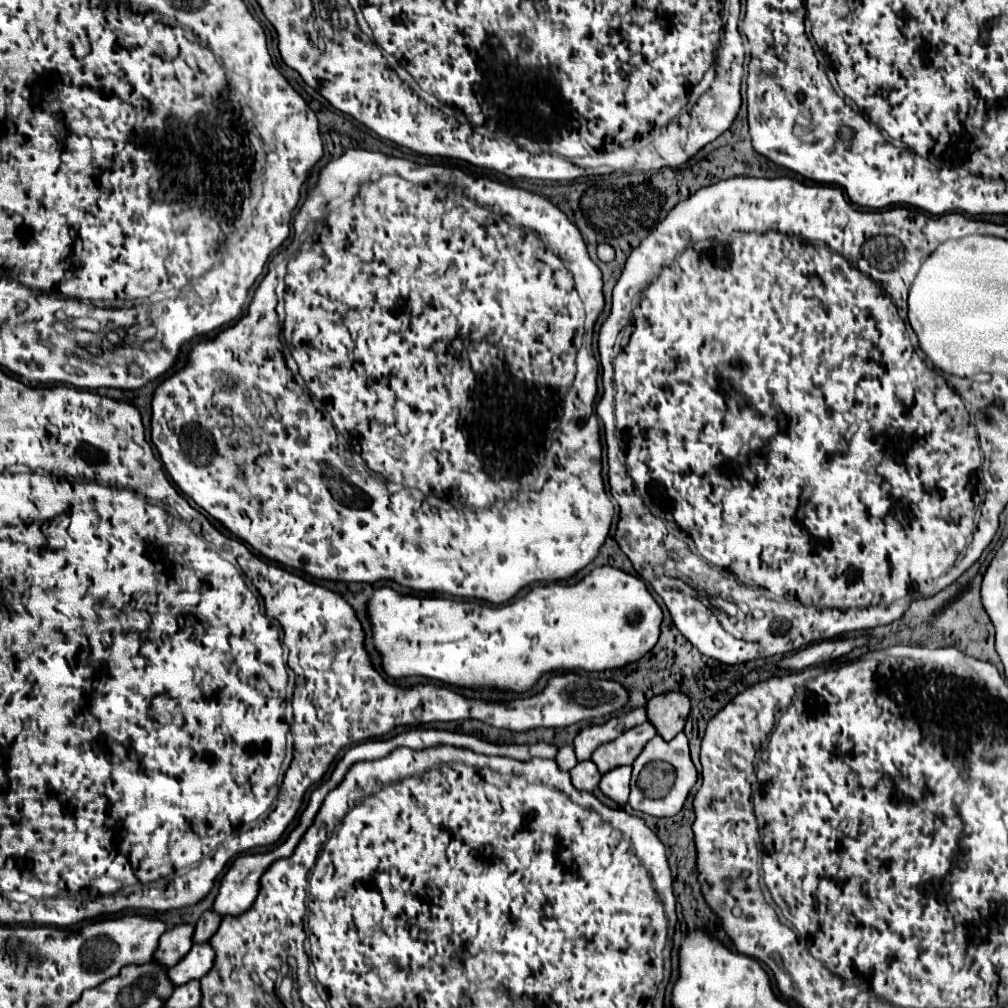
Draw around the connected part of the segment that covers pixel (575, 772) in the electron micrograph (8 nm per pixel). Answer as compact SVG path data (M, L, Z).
M590 759L584 761L584 763L578 763L570 771L570 775L572 775L572 785L576 789L584 789L584 791L594 791L598 787L598 783L600 783L600 777L602 777L598 767L592 765Z

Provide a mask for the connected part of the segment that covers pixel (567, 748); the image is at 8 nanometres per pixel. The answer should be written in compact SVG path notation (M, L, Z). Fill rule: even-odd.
M564 745L560 747L558 755L556 755L556 763L562 771L570 771L578 761L576 761L576 753L574 753L574 747L572 745Z

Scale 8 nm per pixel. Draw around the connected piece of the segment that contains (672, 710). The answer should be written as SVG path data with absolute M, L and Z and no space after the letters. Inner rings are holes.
M668 691L668 695L656 695L648 701L648 721L656 727L656 733L670 741L686 725L692 701L680 691Z

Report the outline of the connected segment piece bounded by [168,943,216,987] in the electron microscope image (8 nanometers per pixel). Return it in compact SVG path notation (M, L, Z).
M198 943L190 949L190 953L178 965L168 969L168 977L172 983L176 983L176 987L192 979L202 979L212 969L214 959L216 959L216 953L212 951L212 945Z

